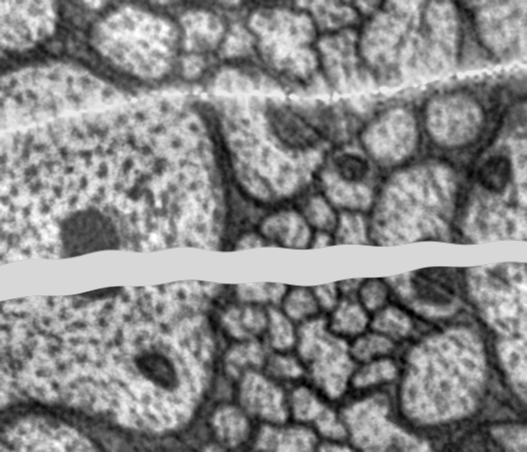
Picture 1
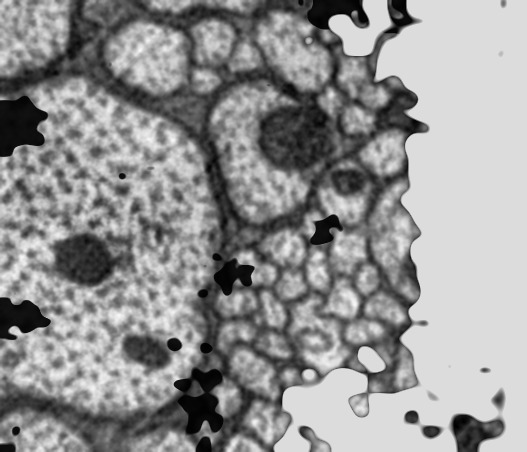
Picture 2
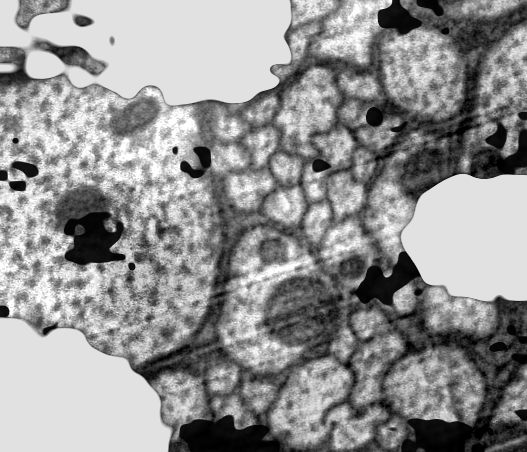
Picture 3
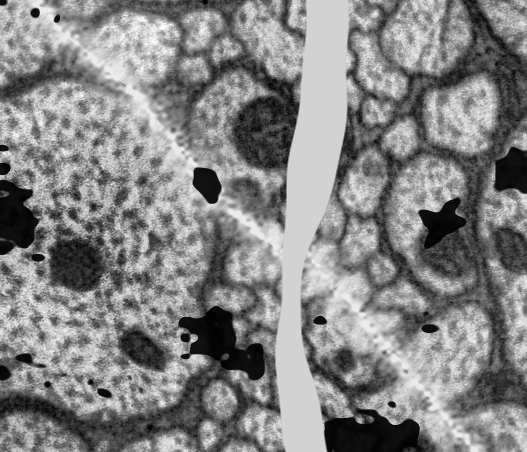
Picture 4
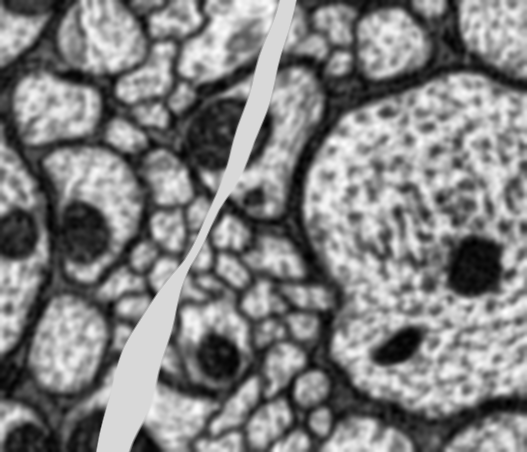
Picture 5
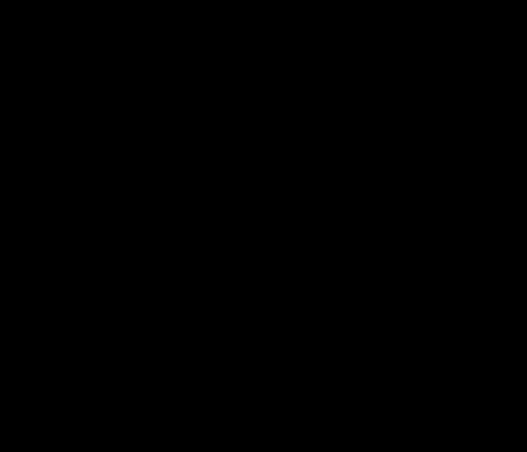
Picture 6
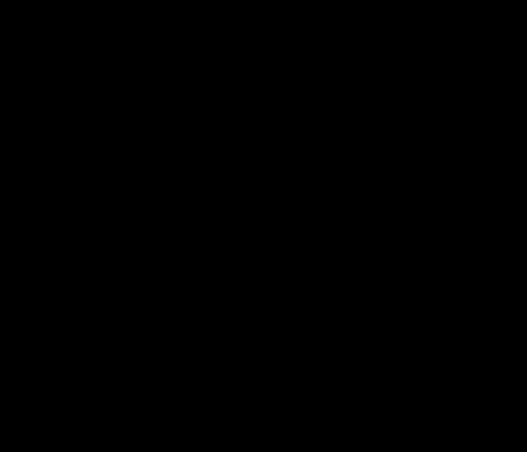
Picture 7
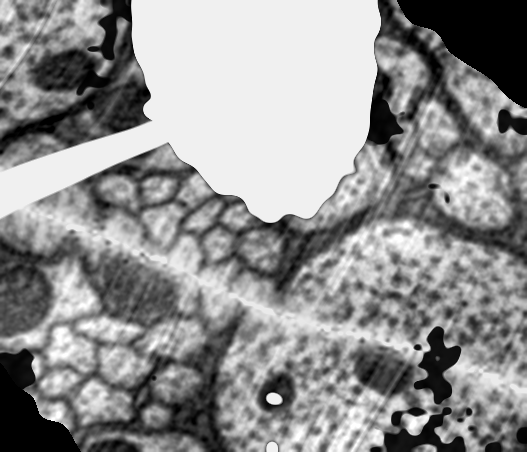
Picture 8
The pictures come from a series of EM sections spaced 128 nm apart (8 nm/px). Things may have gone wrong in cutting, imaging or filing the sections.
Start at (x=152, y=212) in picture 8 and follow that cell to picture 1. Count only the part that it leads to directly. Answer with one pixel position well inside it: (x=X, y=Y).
(x=349, y=318)

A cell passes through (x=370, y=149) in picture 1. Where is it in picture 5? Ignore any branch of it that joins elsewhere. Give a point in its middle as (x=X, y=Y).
(x=122, y=136)

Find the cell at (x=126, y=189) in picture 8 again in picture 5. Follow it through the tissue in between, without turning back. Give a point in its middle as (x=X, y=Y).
(x=119, y=282)

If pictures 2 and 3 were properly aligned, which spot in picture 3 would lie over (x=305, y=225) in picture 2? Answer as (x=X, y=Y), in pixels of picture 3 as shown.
(x=304, y=223)

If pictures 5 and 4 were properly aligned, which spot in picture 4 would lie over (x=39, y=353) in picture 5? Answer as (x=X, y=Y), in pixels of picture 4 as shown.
(x=479, y=357)

